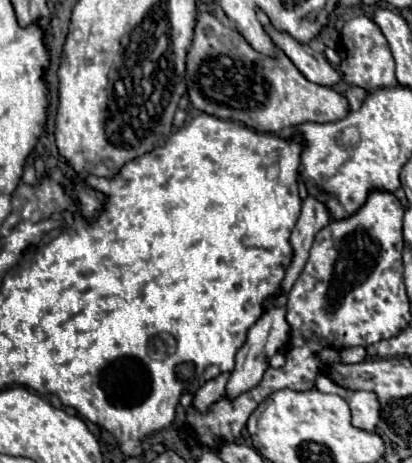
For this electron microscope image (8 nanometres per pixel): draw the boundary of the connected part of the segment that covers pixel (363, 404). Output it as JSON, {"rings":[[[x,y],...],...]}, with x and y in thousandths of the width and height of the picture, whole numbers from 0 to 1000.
{"rings":[[[857,847],[847,860],[857,920],[905,933],[920,911],[920,864],[910,847]]]}

